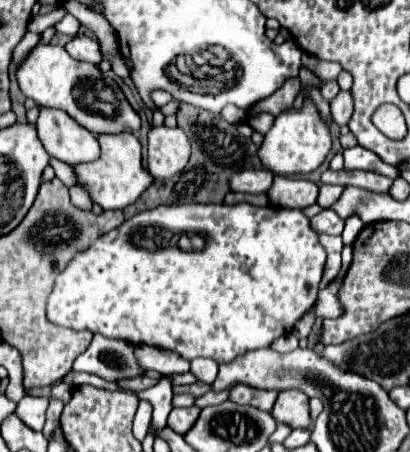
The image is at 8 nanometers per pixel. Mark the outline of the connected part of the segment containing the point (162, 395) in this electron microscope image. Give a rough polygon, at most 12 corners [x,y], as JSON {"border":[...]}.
{"border":[[172,379],[136,393],[154,407],[156,429],[166,425],[172,411]]}

